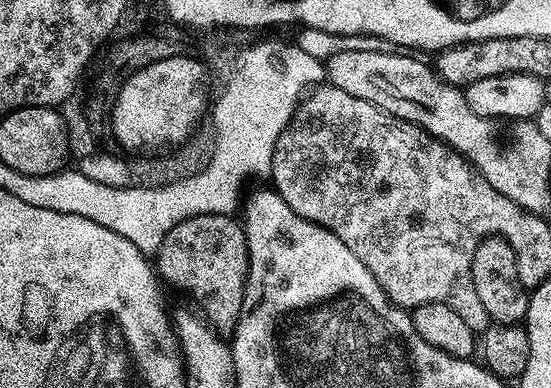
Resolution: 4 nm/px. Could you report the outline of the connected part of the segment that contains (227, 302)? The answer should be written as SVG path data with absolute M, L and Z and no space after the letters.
M198 215L173 225L173 229L165 233L159 250L154 252L153 263L164 284L173 283L200 301L207 320L220 336L235 334L247 284L247 242L238 218Z

